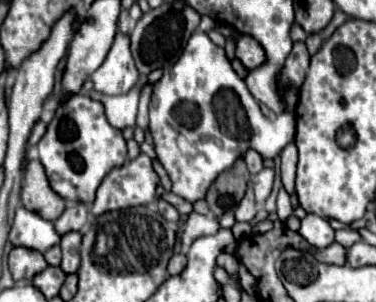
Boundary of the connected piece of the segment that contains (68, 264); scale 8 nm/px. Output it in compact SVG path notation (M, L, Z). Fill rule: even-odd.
M67 233L61 237L61 251L63 251L63 263L61 269L69 273L77 273L79 269L79 245L81 245L81 233Z

